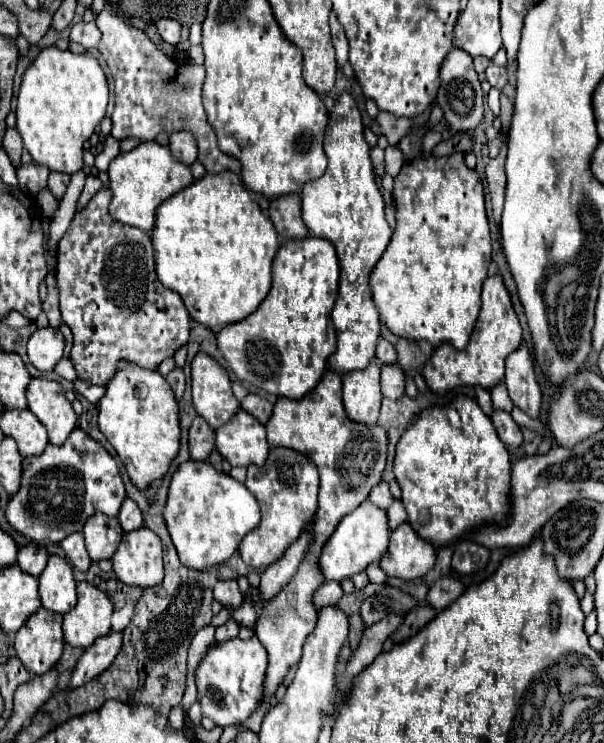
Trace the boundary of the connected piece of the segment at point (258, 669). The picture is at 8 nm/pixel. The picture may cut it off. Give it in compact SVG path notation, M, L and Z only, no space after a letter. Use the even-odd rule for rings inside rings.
M250 637L246 641L242 639L230 639L222 645L216 645L214 649L208 651L208 655L204 657L202 665L196 671L196 685L198 685L198 693L200 693L200 705L202 711L220 727L228 727L228 725L242 725L260 705L262 697L264 697L264 677L266 677L266 667L268 667L268 653L262 647L262 643L258 641L258 637Z

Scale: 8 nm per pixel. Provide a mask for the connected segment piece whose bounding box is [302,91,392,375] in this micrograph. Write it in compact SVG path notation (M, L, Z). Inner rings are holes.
M342 91L330 111L328 131L324 133L324 153L328 167L320 179L308 181L302 189L302 217L314 237L322 237L334 243L340 261L340 291L332 309L332 323L338 337L338 349L330 357L330 369L336 373L348 373L366 369L374 359L376 343L380 337L378 309L372 301L368 277L380 261L386 245L392 237L392 229L384 217L384 199L376 185L370 145L364 139L364 125L360 111L348 91Z

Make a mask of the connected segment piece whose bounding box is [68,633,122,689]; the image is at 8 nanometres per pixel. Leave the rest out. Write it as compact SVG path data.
M110 633L110 635L94 641L94 645L88 647L82 653L82 657L78 659L78 663L72 671L68 689L76 689L76 687L84 685L86 681L92 681L104 669L108 669L110 663L114 661L114 657L118 655L120 647L122 647L122 633Z

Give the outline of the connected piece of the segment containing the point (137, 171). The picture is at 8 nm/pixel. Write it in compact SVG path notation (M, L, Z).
M156 141L140 143L136 149L118 155L110 163L108 175L110 175L110 189L114 195L110 203L110 215L116 221L138 227L142 231L150 231L154 227L156 209L162 201L166 201L168 197L182 191L194 181L190 167L176 161L168 145L160 145Z

